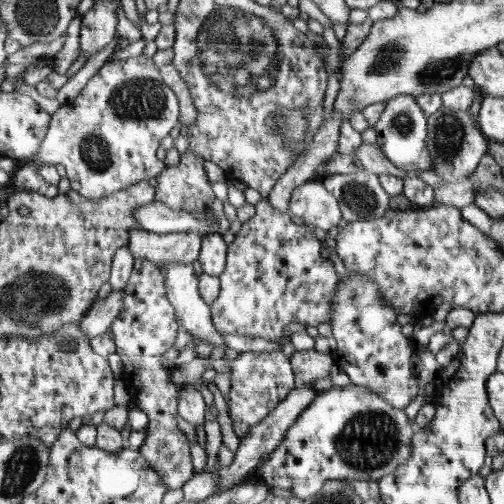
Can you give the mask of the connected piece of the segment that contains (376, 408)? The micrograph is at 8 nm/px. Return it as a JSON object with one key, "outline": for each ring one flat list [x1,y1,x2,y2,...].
{"outline":[[350,384,334,386,318,393,312,402,298,415,286,431,282,442,269,454,268,460,260,465,259,482,273,488,287,488,303,501,317,495,329,480,373,480,389,475,406,463,413,454,413,438,416,426,409,421,403,409,393,408,370,388]]}

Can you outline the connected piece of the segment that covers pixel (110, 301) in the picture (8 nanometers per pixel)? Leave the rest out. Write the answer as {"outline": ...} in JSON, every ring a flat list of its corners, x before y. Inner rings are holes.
{"outline":[[124,290,111,291,106,299,97,299,81,320,81,329,91,340,110,332,110,326,122,308]]}

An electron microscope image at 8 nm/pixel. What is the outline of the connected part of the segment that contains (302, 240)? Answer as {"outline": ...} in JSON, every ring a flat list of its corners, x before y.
{"outline":[[262,199,255,207,254,217,235,226,235,239,229,244,226,266,218,276,219,295,211,306,217,331,222,335,260,337,274,343,286,334,284,330,290,322,315,327,321,322,331,322,334,295,340,282,332,262,320,256,320,242,314,238,316,234,306,230,306,226,295,224,288,212,278,212,266,199]]}

